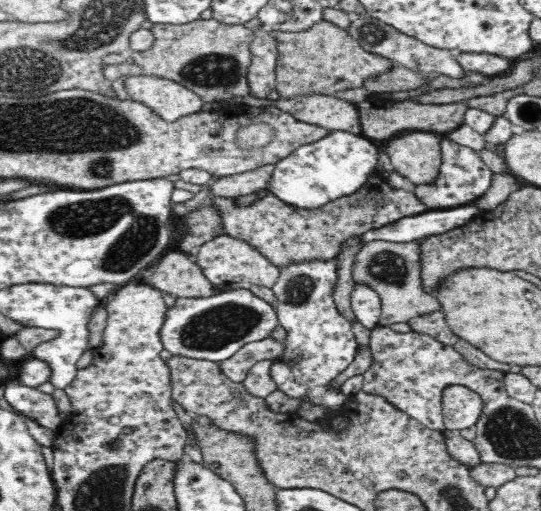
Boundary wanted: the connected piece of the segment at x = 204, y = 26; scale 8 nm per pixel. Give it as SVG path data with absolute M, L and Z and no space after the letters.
M197 19L182 25L154 24L150 31L154 41L147 51L129 51L128 58L150 76L171 79L194 91L204 102L228 103L229 99L250 95L247 71L251 64L250 45L258 37L252 29L243 25L226 25L217 19Z

